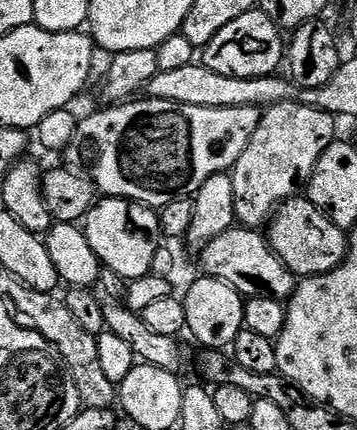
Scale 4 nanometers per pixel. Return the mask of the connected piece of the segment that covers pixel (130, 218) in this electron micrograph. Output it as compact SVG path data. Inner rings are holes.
M106 197L94 204L84 218L84 232L92 251L96 251L103 266L122 276L127 283L145 277L151 272L153 256L164 241L157 212L151 206L141 205L139 201L124 197Z

